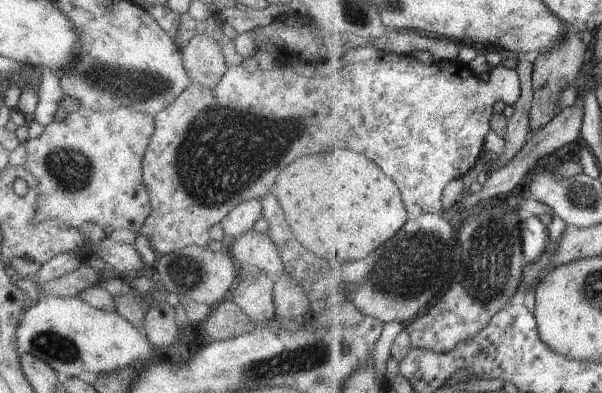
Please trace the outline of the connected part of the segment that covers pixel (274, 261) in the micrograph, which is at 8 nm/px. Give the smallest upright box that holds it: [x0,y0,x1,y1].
[228,229,285,279]

